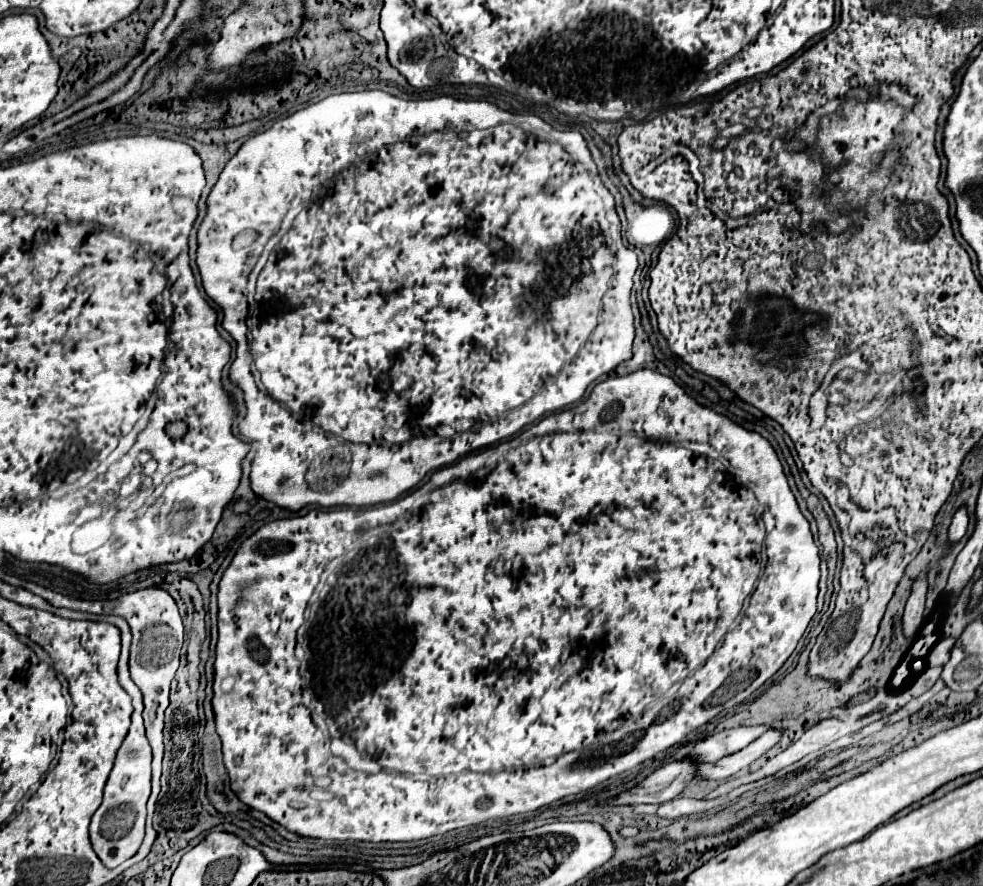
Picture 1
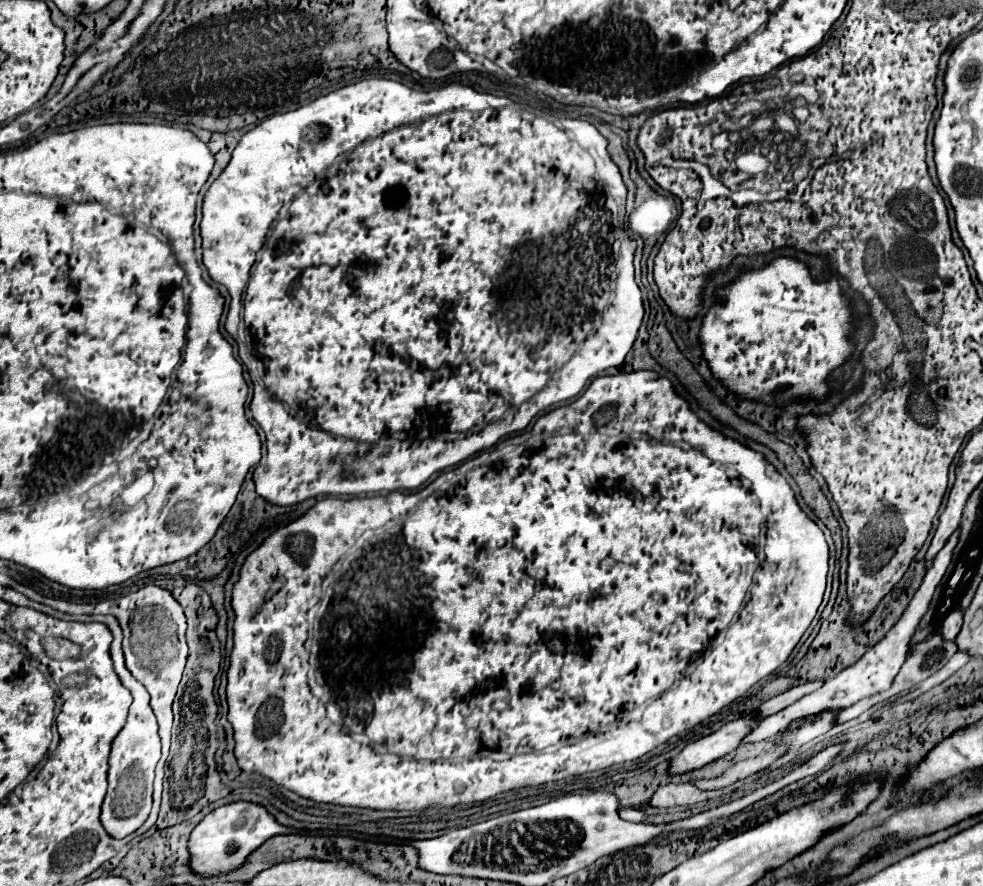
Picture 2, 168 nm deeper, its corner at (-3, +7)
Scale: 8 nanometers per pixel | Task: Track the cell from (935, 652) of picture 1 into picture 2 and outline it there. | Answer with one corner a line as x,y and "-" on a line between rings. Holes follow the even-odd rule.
952,610
946,620
942,622
942,638
948,642
948,640
954,640
958,636
962,628
962,612
960,610

